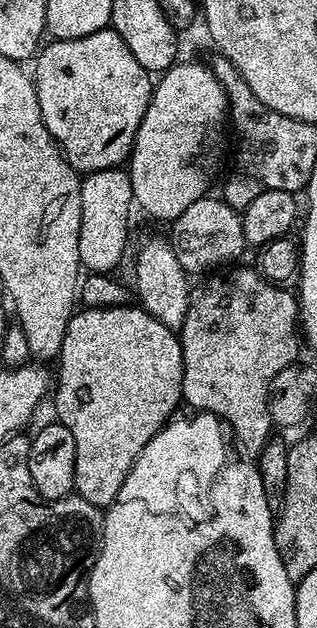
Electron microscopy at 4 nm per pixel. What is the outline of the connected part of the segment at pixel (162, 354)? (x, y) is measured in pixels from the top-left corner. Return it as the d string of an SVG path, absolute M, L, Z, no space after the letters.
M139 306L84 308L68 324L58 363L60 369L54 372L55 419L74 434L74 492L104 510L116 503L144 447L173 419L172 411L181 407L184 351L180 337Z

